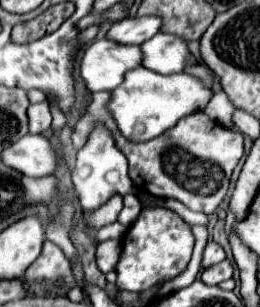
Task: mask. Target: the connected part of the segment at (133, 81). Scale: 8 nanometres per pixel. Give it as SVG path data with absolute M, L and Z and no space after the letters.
M135 68L127 72L123 84L113 90L111 102L107 108L117 120L117 126L125 138L131 142L147 142L159 134L163 134L167 128L173 128L177 120L183 116L189 116L191 112L201 112L207 108L213 92L191 74L159 74L151 72L149 68Z

